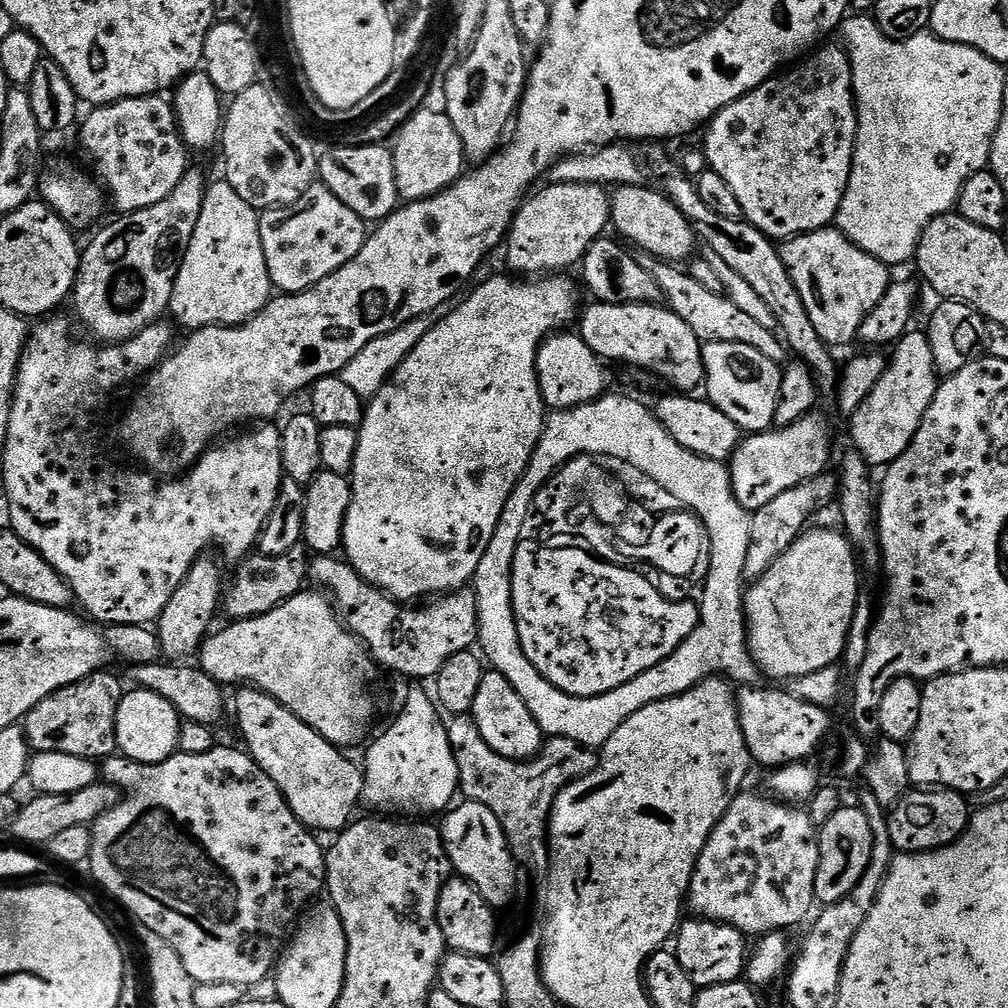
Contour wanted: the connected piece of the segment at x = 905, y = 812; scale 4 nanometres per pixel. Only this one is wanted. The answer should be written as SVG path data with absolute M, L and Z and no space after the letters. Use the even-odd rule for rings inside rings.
M951 788L910 790L887 813L890 842L897 853L934 852L954 843L966 830L970 819L970 807L963 795Z

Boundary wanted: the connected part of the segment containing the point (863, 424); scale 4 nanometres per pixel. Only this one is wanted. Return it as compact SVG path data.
M909 330L894 345L892 360L887 361L878 386L851 413L852 444L869 465L887 466L892 464L910 446L914 434L918 434L918 426L922 426L922 418L926 410L930 410L930 402L934 402L934 394L938 387L938 371L934 352L928 341L927 331Z

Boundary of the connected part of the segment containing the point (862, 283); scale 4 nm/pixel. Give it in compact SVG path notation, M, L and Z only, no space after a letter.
M832 226L791 237L779 249L782 262L806 306L806 314L810 314L810 322L814 322L814 330L818 330L825 344L837 346L855 341L862 322L886 294L890 283L889 265L863 252Z

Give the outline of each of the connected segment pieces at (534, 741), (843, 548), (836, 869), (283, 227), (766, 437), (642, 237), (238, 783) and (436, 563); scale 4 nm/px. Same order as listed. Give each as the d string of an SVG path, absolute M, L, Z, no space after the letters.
M485 671L482 686L478 686L478 695L474 698L470 715L478 726L482 738L486 738L486 746L490 746L490 750L506 758L531 760L544 747L546 733L538 726L534 714L530 714L526 702L522 702L518 690L514 690L514 686L501 672Z
M814 528L801 532L790 550L786 550L786 554L782 554L782 558L772 564L761 580L755 581L747 589L744 598L744 614L748 625L747 645L752 664L774 676L778 682L791 682L818 670L826 670L843 657L846 638L856 613L856 600L862 594L860 572L856 569L858 556L852 541L843 531Z
M843 806L825 825L818 828L818 839L820 841L820 869L814 878L816 899L821 905L833 904L846 898L846 894L850 894L850 890L858 886L862 874L866 874L866 866L870 866L872 857L870 822L863 808Z
M314 182L298 198L298 202L286 204L280 207L272 207L260 212L260 233L262 234L262 250L266 254L266 266L272 279L273 289L279 290L284 294L295 294L305 292L307 288L313 288L322 278L334 274L350 258L362 250L365 240L368 239L370 232L366 227L366 221L361 216L354 214L342 198L338 198L323 182Z
M816 415L804 416L786 428L773 427L767 432L754 432L741 439L732 455L730 471L734 494L747 512L762 510L762 506L774 502L778 494L786 494L786 490L794 490L794 486L810 478L825 475L832 440L828 437L827 422Z
M620 186L611 193L610 199L611 227L613 229L616 227L633 249L641 248L639 250L641 253L655 256L658 260L684 262L695 253L692 251L695 250L696 244L698 248L698 237L696 231L692 229L692 223L685 218L682 210L678 210L678 206L674 206L672 200L655 187Z
M223 746L212 748L206 754L186 754L185 752L177 751L176 755L166 758L157 764L134 764L123 755L117 754L103 761L102 776L107 783L119 789L122 793L122 801L117 802L105 816L98 818L95 824L91 825L92 859L90 861L90 869L92 868L93 874L96 875L97 882L100 883L118 903L125 904L125 906L128 907L129 914L137 916L137 918L141 920L139 923L143 925L143 927L154 930L154 934L158 934L158 938L166 938L166 942L170 942L170 946L174 946L174 950L178 950L178 958L182 958L182 962L186 965L186 970L190 970L190 978L195 980L197 984L237 984L247 989L253 984L261 984L262 981L269 979L269 977L273 975L274 969L306 909L317 899L315 896L318 895L319 892L321 895L321 893L325 891L328 878L328 862L326 859L325 845L320 845L319 842L315 840L317 837L296 817L294 810L290 810L288 799L282 794L282 790L278 790L274 778L270 778L270 774L266 774L266 770L262 770L262 766L255 764L252 757L248 755L243 747L223 748Z
M494 274L489 280L479 281L475 285L477 288L472 293L469 291L455 305L457 308L449 316L441 315L437 319L436 324L426 334L426 338L422 338L422 342L418 342L418 346L410 350L402 366L398 366L398 370L384 383L382 390L378 390L378 394L367 401L364 419L358 427L360 433L358 450L354 454L354 466L350 473L352 501L345 518L342 552L354 571L362 578L366 578L366 582L370 582L375 588L381 588L401 602L416 602L419 601L416 600L419 596L431 597L433 594L458 592L473 583L478 562L482 562L482 554L486 554L494 538L504 507L508 505L508 499L524 477L524 471L527 470L534 450L544 433L546 405L536 377L536 359L541 344L549 336L567 329L568 323L572 319L572 323L577 319L576 288L564 274L548 274L543 278L508 276Z

